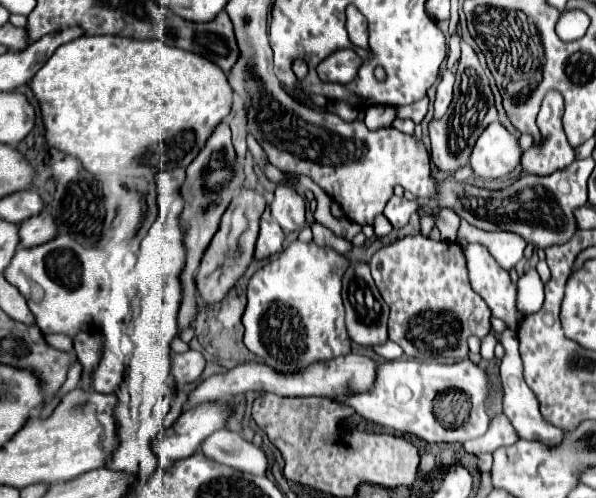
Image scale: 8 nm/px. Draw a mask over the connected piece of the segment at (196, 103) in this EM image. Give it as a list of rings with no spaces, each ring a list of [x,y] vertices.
[[[81,36],[73,42],[63,44],[53,52],[53,56],[37,70],[37,74],[27,82],[31,88],[33,96],[39,102],[41,108],[41,118],[45,126],[45,138],[47,144],[71,154],[81,160],[83,168],[91,174],[125,174],[125,176],[149,176],[157,174],[157,170],[171,170],[175,166],[189,166],[193,158],[199,154],[201,146],[205,146],[209,132],[215,130],[215,126],[229,116],[231,112],[231,102],[233,102],[233,90],[227,82],[225,72],[219,66],[213,66],[207,58],[201,58],[199,54],[185,52],[179,48],[171,48],[163,44],[161,40],[135,40],[135,38],[125,38],[125,36]]]

